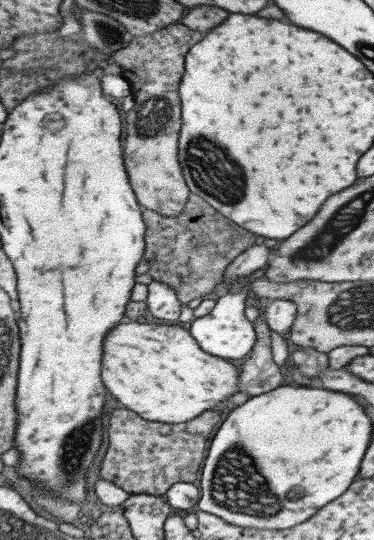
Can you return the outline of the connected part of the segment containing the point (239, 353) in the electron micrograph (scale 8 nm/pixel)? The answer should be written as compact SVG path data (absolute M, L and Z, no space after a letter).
M250 281L242 286L238 293L228 293L217 299L215 308L204 317L195 318L190 326L190 331L198 340L202 349L224 359L242 359L257 344L257 329L255 323L246 317L246 307L253 295Z

